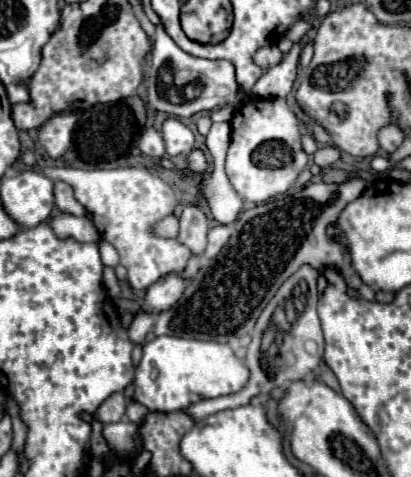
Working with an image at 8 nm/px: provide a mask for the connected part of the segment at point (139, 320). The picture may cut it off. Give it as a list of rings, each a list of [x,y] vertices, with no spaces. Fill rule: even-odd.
[[[140,311],[140,313],[134,317],[134,321],[132,321],[130,329],[128,329],[128,339],[130,339],[132,343],[140,345],[140,343],[146,339],[148,331],[152,329],[152,325],[154,325],[154,315],[148,315],[148,313]]]

